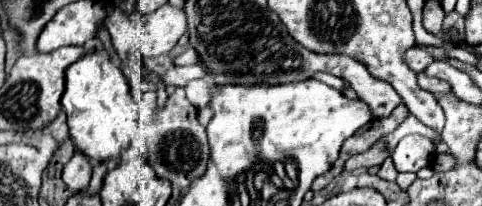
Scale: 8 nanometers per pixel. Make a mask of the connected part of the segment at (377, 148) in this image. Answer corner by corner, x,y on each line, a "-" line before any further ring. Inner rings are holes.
378,140
370,150
352,156
350,160
346,160
346,170
358,170
358,168
372,168
372,166
380,166
386,158
390,156
390,148
386,146
384,140

